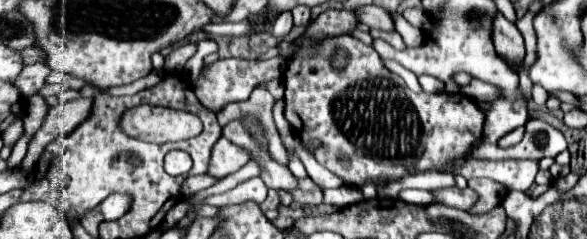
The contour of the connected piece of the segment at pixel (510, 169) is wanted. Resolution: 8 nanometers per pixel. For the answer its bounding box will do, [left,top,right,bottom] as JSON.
[452,160,538,192]

